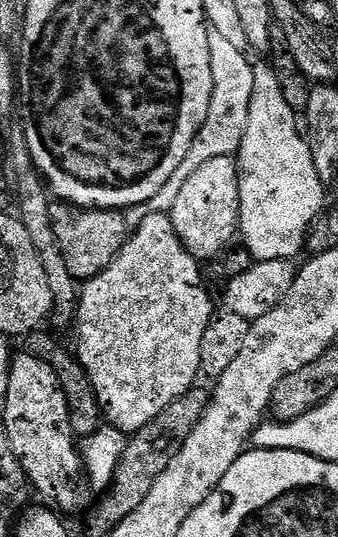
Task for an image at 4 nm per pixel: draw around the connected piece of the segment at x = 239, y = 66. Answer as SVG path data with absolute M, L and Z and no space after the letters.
M214 29L209 31L209 51L211 52L213 95L207 120L195 136L191 144L191 152L187 152L187 156L183 156L183 164L175 168L175 176L171 176L171 180L167 180L167 184L163 184L163 188L159 188L159 192L151 196L151 200L138 206L128 207L125 218L130 231L137 230L143 224L143 220L147 220L147 216L169 214L175 208L175 200L179 200L179 192L182 191L183 184L187 184L191 172L203 168L207 160L215 160L219 156L233 156L240 151L243 136L247 132L251 102L255 92L253 62L245 59L246 51L235 48L222 33Z

